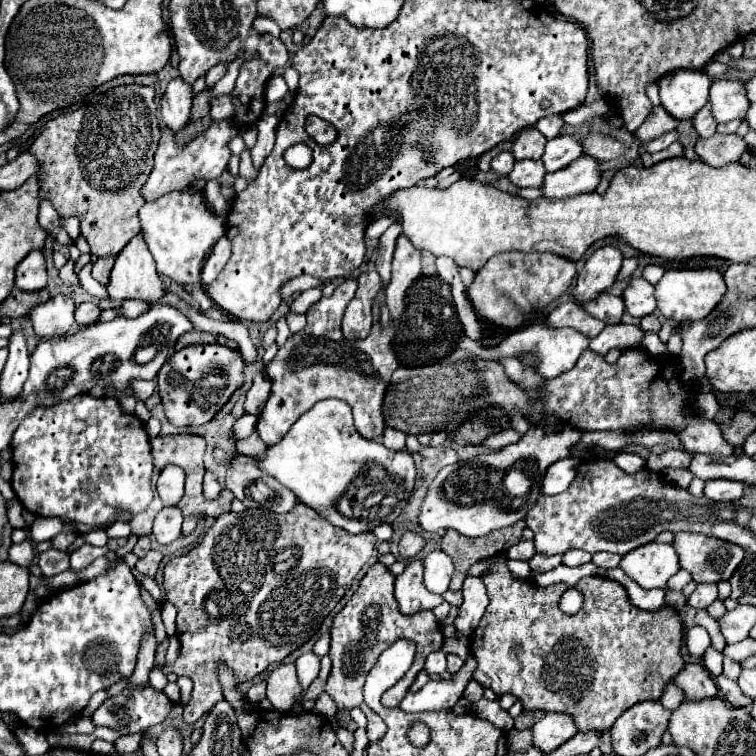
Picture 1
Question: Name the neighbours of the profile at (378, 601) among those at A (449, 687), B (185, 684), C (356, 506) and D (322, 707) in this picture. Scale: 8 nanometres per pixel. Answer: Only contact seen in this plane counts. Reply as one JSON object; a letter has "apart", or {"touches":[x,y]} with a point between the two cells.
{"A":{"touches":[403,698]},"B":"apart","C":"apart","D":{"touches":[332,699]}}

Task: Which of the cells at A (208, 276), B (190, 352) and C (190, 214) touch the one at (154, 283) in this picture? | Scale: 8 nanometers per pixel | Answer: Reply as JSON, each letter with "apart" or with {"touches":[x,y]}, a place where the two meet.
{"A":"apart","B":"apart","C":{"touches":[151,255]}}

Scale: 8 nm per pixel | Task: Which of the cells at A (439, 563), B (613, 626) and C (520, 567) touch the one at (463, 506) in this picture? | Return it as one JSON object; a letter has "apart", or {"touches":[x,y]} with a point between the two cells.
{"A":"apart","B":"apart","C":"apart"}

